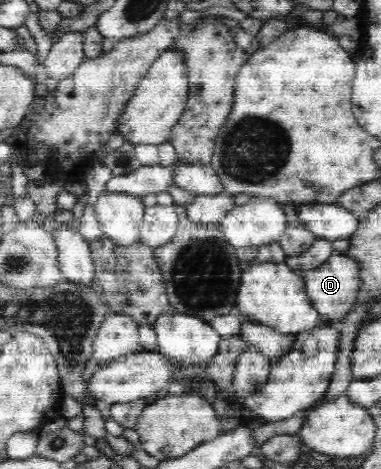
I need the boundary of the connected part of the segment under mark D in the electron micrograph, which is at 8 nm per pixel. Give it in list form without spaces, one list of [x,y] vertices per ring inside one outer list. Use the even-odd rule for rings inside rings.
[[[345,253],[331,254],[319,267],[306,272],[303,280],[310,303],[324,320],[341,321],[356,306],[358,289],[361,288],[359,264]]]

